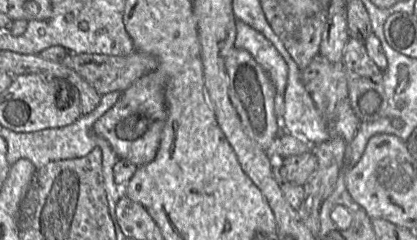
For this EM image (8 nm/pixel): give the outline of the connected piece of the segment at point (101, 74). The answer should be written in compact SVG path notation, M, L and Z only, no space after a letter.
M60 45L51 46L39 53L46 60L59 62L75 70L102 96L108 92L123 92L141 77L154 72L159 66L158 59L151 54L134 51L127 56L109 56L103 54L75 54L70 53Z

